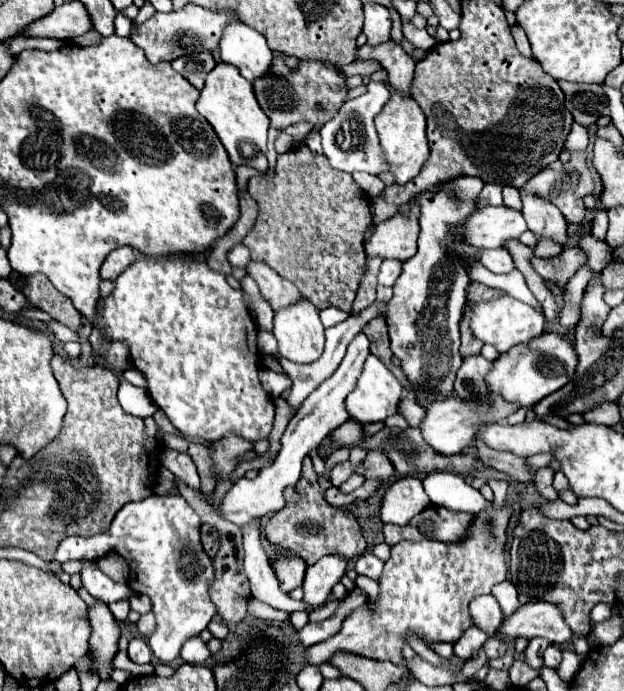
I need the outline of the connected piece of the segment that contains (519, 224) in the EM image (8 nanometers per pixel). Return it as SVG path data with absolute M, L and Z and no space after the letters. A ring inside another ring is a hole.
M488 206L470 214L462 224L448 226L448 234L474 248L502 248L508 238L518 238L526 232L524 216L506 206Z

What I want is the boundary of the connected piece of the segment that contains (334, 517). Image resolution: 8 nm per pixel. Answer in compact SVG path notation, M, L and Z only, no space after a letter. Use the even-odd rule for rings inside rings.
M306 456L302 462L302 478L294 486L294 490L300 500L296 504L286 504L280 512L276 512L268 520L266 524L268 542L272 542L278 550L300 556L308 566L312 566L316 560L320 560L326 554L352 560L366 550L366 539L358 526L356 516L350 510L334 508L326 502L324 490L318 484L318 476L314 472L310 456Z

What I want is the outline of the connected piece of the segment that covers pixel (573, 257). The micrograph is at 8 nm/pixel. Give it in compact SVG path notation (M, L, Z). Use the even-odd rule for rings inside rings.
M564 248L554 258L540 260L534 256L532 266L544 278L544 282L548 282L552 286L564 286L574 276L574 272L584 264L584 260L586 258L580 252L580 248Z

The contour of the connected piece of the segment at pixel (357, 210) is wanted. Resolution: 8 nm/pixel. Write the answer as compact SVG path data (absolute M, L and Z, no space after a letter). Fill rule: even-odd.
M294 146L292 150L278 154L276 174L272 178L252 176L248 182L248 192L258 202L256 224L242 240L250 250L252 260L268 264L282 278L296 284L302 296L308 298L318 310L334 306L350 312L366 262L362 238L366 228L372 224L368 194L352 180L350 174L332 168L326 156L314 156L308 146Z

